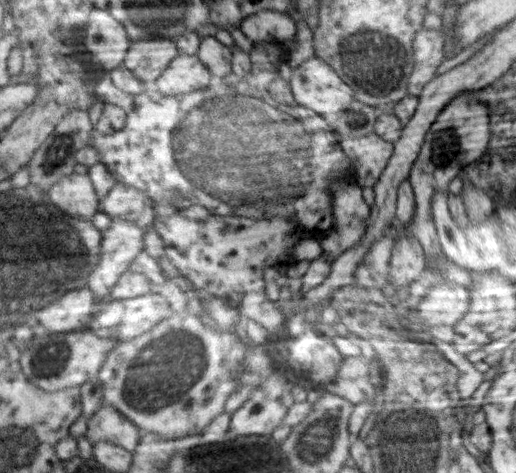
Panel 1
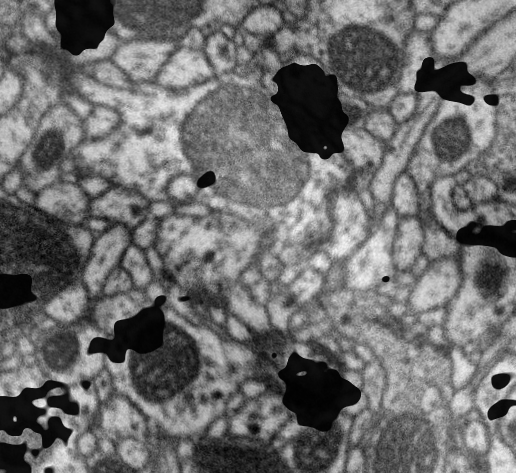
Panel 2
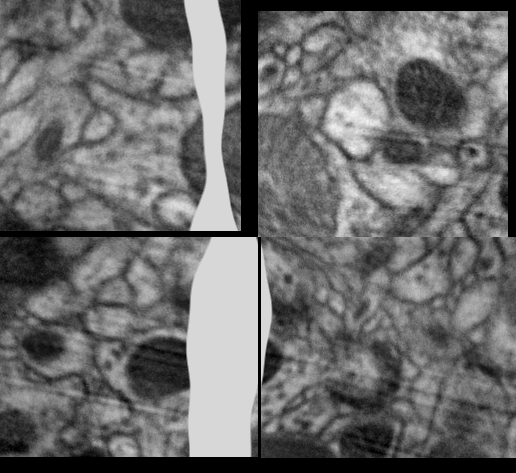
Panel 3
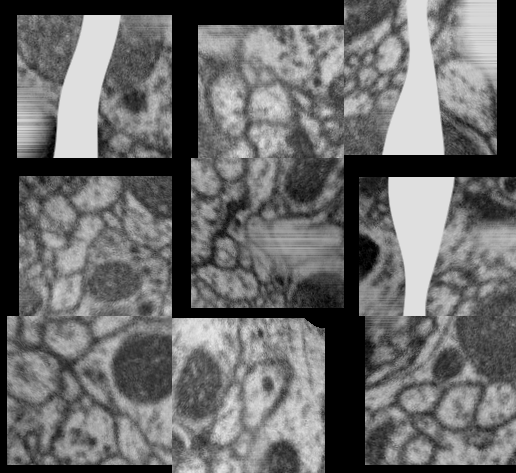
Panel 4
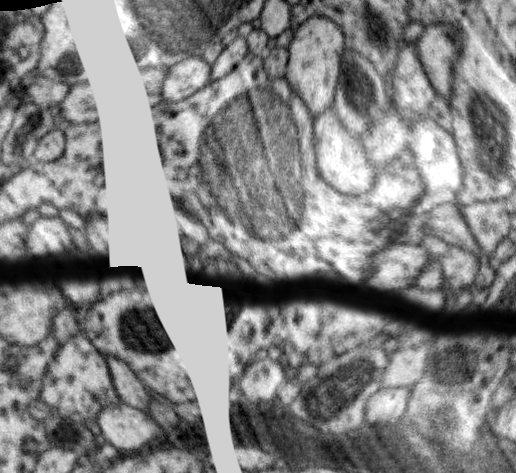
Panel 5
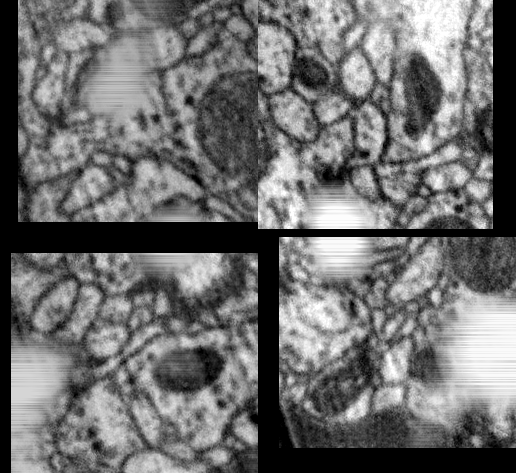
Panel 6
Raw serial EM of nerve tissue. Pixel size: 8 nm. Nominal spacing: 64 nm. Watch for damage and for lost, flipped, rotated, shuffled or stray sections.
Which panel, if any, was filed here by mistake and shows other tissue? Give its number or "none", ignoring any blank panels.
none

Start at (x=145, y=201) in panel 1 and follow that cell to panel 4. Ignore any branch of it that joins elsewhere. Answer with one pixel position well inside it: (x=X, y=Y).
(x=272, y=104)

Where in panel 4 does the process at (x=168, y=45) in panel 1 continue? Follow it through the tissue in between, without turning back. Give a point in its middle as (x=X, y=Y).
(x=456, y=409)

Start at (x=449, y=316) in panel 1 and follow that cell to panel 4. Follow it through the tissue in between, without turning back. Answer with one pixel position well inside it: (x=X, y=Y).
(x=105, y=184)

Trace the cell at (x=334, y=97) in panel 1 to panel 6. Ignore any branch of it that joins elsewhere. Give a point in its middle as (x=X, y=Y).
(x=266, y=52)

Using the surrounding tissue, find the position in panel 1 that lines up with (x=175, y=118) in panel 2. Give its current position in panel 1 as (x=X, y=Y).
(x=166, y=124)

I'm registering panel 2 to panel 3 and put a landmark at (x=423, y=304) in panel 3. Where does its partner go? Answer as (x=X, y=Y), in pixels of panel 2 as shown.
(x=366, y=293)

